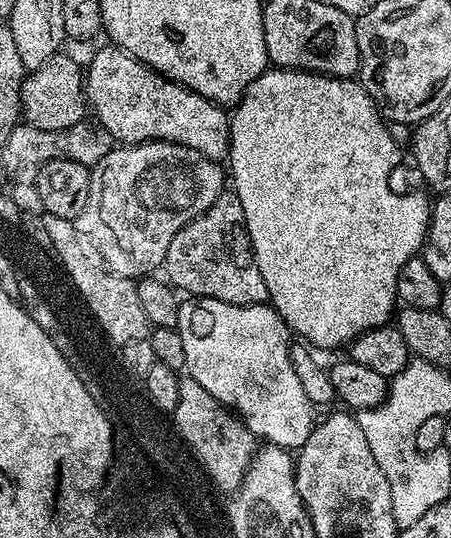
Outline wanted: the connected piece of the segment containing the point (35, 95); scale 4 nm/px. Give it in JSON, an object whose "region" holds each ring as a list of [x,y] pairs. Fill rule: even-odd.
{"region":[[[67,53],[48,57],[44,65],[33,68],[23,78],[20,89],[20,115],[36,129],[68,129],[83,122],[88,115],[88,100],[84,82],[83,64],[78,64]]]}

